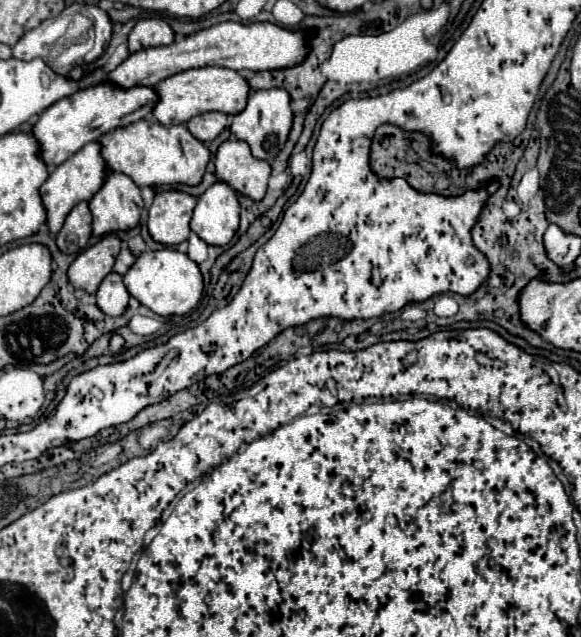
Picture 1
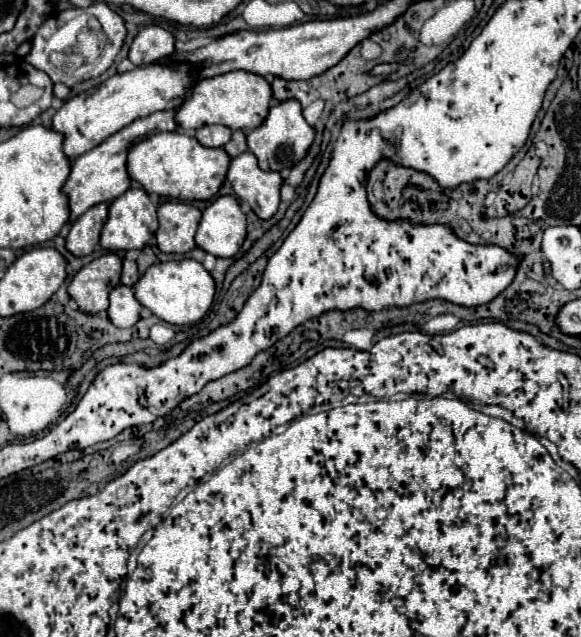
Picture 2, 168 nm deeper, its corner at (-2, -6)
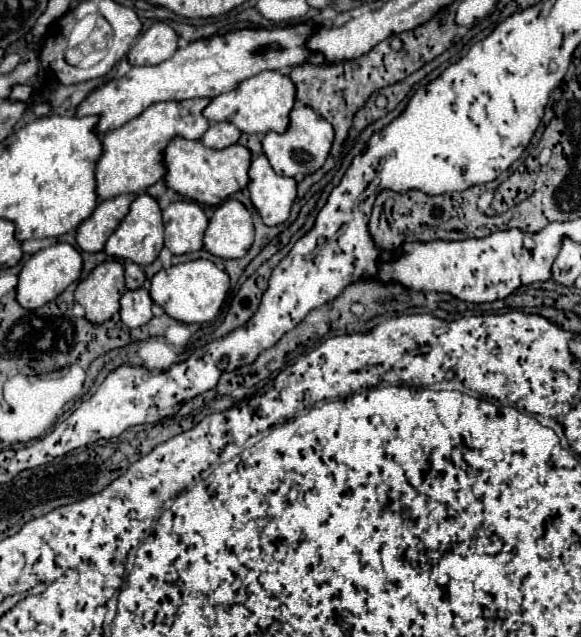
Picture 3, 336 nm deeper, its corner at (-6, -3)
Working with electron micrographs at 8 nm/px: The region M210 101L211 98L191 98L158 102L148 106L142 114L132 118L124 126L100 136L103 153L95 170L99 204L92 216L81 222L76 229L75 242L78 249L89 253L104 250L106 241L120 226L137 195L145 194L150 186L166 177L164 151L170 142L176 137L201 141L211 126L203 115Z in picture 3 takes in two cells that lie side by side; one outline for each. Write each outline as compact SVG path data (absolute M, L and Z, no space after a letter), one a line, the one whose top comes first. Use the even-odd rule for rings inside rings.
M211 98L167 100L148 106L142 114L126 122L124 126L101 135L103 153L96 164L96 193L99 201L121 194L145 194L150 186L166 177L164 151L176 137L199 140L208 131L211 123L203 115Z
M126 193L99 201L92 216L81 222L76 229L77 248L89 253L102 252L106 241L120 226L136 198L137 195Z

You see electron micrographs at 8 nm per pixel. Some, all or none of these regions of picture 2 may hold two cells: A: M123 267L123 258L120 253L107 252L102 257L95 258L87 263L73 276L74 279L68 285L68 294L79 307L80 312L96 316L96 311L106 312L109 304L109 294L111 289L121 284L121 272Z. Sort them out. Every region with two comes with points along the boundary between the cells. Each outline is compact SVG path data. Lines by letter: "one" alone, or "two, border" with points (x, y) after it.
A: one

